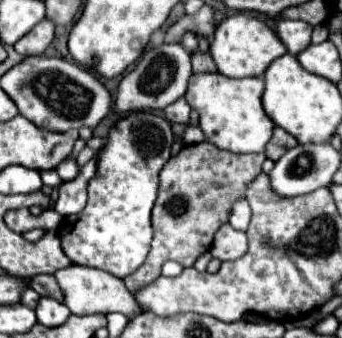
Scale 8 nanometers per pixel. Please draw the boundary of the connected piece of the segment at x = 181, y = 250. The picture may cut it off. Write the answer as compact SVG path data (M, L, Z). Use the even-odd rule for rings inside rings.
M210 142L184 146L176 156L172 156L160 172L158 198L152 208L152 248L146 262L124 278L128 292L136 294L140 288L160 278L160 268L166 260L192 266L200 254L208 252L214 234L228 222L230 206L238 198L244 198L248 180L254 180L262 172L264 160L264 154L232 154Z

